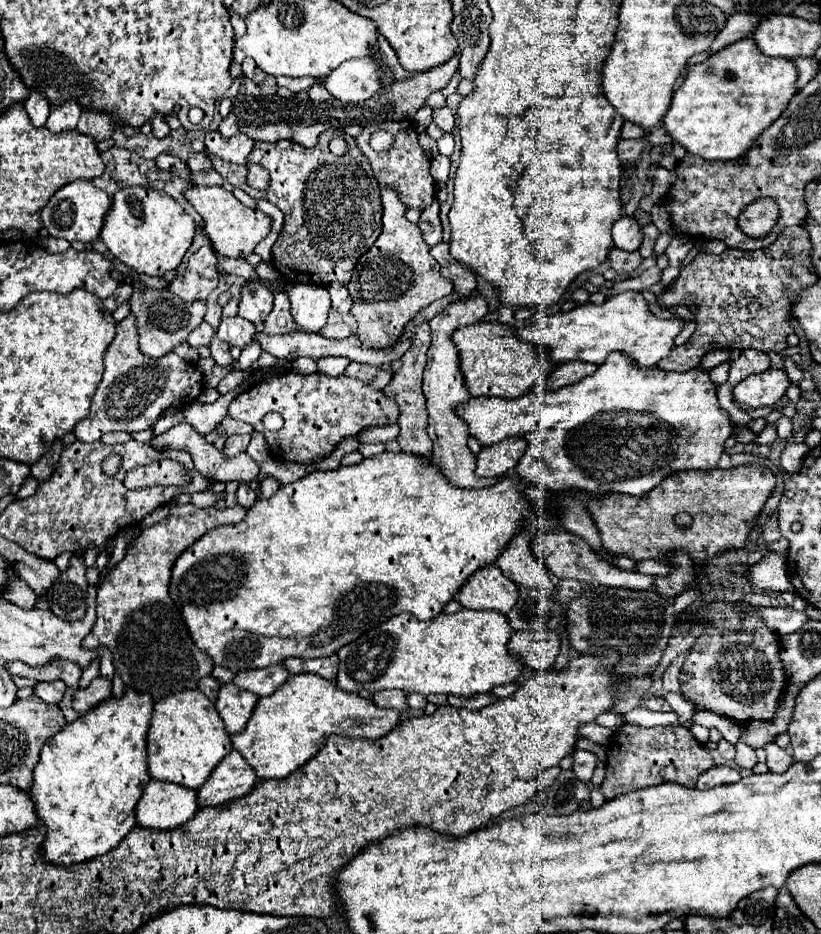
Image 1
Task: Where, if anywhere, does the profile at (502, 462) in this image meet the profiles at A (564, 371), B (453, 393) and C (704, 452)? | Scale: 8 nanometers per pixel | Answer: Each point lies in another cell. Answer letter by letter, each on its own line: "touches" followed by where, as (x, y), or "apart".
A: apart
B: touches (475, 468)
C: touches (508, 438)

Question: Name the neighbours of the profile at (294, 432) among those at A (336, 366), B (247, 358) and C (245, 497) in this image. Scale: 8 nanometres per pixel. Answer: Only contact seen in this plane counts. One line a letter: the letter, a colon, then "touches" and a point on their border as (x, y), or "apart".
A: touches (327, 375)
B: apart
C: apart

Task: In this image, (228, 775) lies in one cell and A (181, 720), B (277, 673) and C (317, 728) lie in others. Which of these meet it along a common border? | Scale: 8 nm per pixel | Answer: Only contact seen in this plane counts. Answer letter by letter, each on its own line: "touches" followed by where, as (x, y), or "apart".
A: touches (213, 769)
B: apart
C: touches (247, 762)

